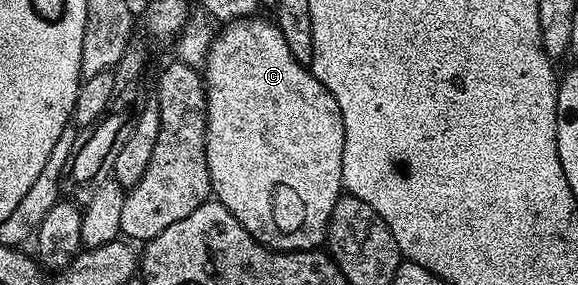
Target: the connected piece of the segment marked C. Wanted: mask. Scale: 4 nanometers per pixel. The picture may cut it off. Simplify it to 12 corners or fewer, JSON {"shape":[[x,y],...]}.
{"shape":[[274,21],[205,67],[212,195],[270,250],[318,250],[337,100]]}

